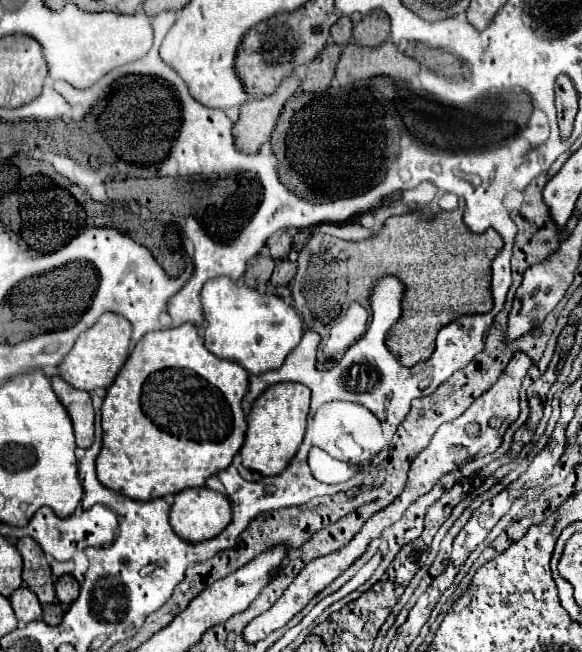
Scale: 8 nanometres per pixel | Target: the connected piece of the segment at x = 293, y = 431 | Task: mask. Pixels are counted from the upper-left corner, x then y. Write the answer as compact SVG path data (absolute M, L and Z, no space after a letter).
M286 381L286 383L276 383L268 387L266 393L262 393L252 403L252 409L248 415L246 441L240 449L242 465L262 475L282 473L302 443L308 409L310 409L310 389L306 385Z

